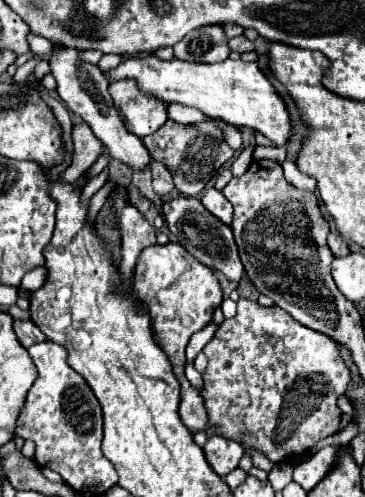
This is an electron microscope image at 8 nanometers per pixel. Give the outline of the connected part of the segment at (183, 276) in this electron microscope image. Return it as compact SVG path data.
M178 243L146 247L140 253L138 263L136 263L134 295L148 305L154 337L156 337L158 345L162 347L162 351L168 355L168 359L174 367L174 375L180 381L180 387L182 387L180 389L180 399L182 399L180 419L182 419L182 423L194 433L204 431L208 425L208 413L206 413L206 407L204 407L204 401L202 401L198 389L194 389L184 375L184 365L186 365L184 349L186 349L188 339L212 321L216 307L220 307L220 303L222 303L222 289L220 289L220 283L218 283L214 271L204 267L202 263L198 263Z

